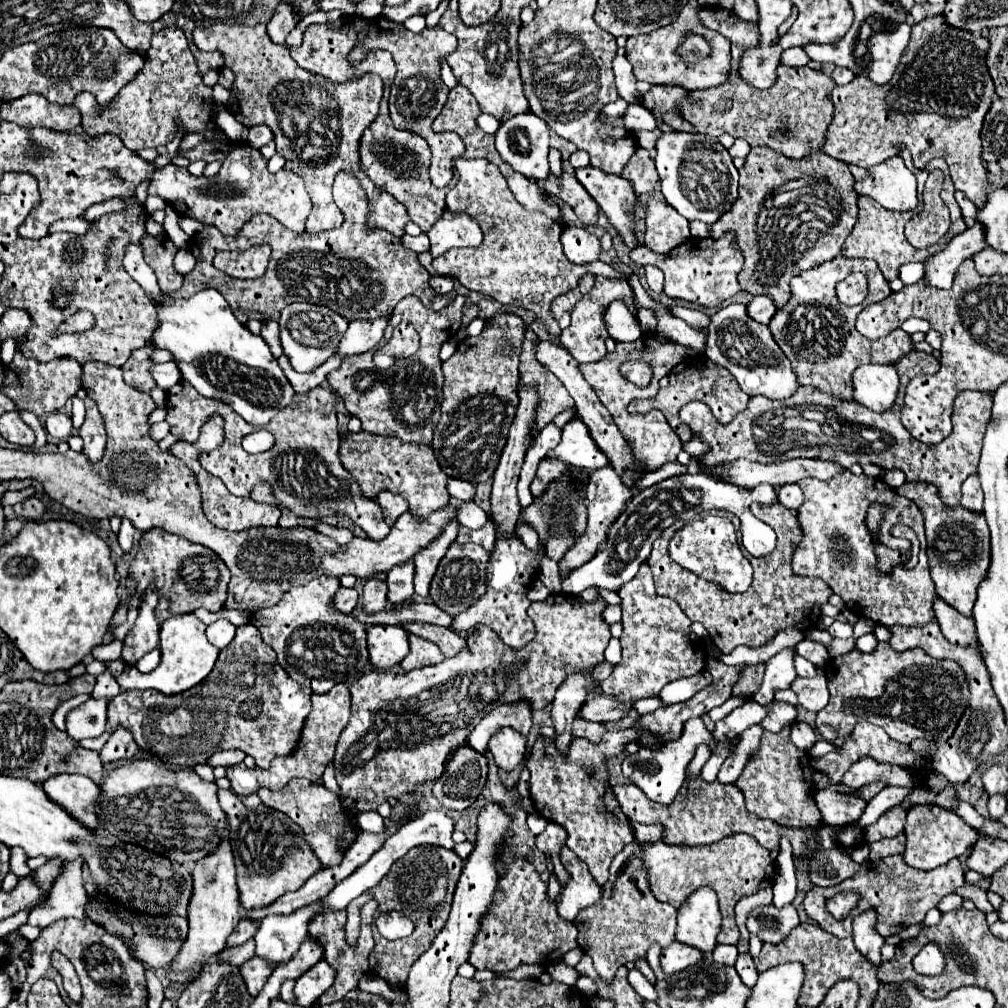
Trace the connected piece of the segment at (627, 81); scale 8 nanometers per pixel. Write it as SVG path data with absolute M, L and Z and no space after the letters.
M616 56L613 60L613 72L615 72L615 84L619 90L619 96L627 102L641 104L641 94L635 88L635 76L633 67L626 56Z

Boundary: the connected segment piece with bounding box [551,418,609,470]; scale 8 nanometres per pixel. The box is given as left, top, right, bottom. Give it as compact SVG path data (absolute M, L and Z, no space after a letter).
M573 418L571 422L565 424L561 442L551 452L551 456L559 458L575 468L587 468L587 470L597 470L597 468L609 464L605 454L601 454L599 446L591 438L587 426L579 418Z

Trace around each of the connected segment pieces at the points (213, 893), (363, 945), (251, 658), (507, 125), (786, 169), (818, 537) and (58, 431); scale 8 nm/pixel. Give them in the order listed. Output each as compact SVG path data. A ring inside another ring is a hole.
M221 838L215 852L209 856L197 860L193 864L193 896L191 904L187 908L189 912L189 934L185 940L185 946L177 954L177 958L171 962L171 982L187 982L193 980L201 966L207 962L209 956L217 954L223 946L221 942L227 940L227 936L235 930L237 922L241 920L241 904L239 904L239 890L237 890L237 874L235 874L235 862L229 838Z
M369 900L363 910L361 910L361 936L359 936L359 942L355 948L349 948L345 944L345 910L321 912L317 914L317 918L313 918L313 922L309 924L309 938L317 940L323 948L323 958L335 968L337 976L335 976L335 982L333 986L315 1002L317 1006L321 1004L333 1004L333 1002L341 1002L341 998L345 998L347 992L351 990L357 990L359 986L359 980L361 976L365 974L365 962L367 962L367 956L369 952L373 950L373 936L371 936L371 922L373 922L373 914L377 910L377 902L375 900Z
M243 624L237 628L233 642L219 652L213 674L209 674L209 678L205 678L201 686L195 686L189 692L181 692L173 696L159 694L157 690L121 692L119 696L109 700L105 732L97 738L81 740L81 746L99 752L107 742L107 738L117 728L125 728L133 734L133 740L141 750L153 752L153 756L157 756L161 762L175 764L179 768L193 770L197 764L207 764L207 760L217 750L231 750L231 748L243 750L245 754L257 760L259 768L267 768L273 758L289 756L295 752L309 710L311 710L311 690L307 686L293 682L285 674L285 670L277 664L275 650L261 640L261 634L253 624Z
M533 112L517 114L509 120L505 120L497 134L495 134L495 148L499 150L501 158L519 174L527 178L547 178L549 174L549 162L547 162L547 152L549 152L549 126L535 116Z
M753 148L749 152L749 156L745 158L745 166L739 170L739 186L741 186L741 194L739 194L739 200L731 206L731 210L727 214L721 216L721 220L717 220L713 226L711 226L711 238L721 238L723 234L727 232L733 232L733 238L735 238L735 244L739 246L743 258L745 258L745 264L739 272L739 284L741 284L741 290L757 296L757 294L769 294L777 306L785 306L787 300L791 298L791 288L789 288L789 282L791 278L795 278L801 270L807 270L807 268L813 268L813 266L819 266L827 260L833 260L835 256L839 256L841 248L843 248L843 242L847 240L847 236L853 232L855 224L857 224L857 192L855 192L855 180L853 180L853 174L849 170L849 164L843 162L843 160L837 160L837 158L831 158L829 156L829 176L825 176L823 172L823 178L825 180L845 180L845 190L837 184L837 182L831 182L833 188L839 192L839 198L843 202L843 212L849 212L849 214L843 214L841 218L837 218L837 222L833 226L829 226L829 230L825 234L821 234L815 226L815 240L807 240L805 232L787 232L787 214L769 214L769 200L771 200L771 206L773 206L773 198L769 198L777 188L779 188L779 180L793 180L793 178L799 178L803 176L799 172L799 162L779 154L779 152L773 152L771 148Z
M849 470L835 474L831 480L805 478L799 482L799 486L805 494L805 502L797 510L799 512L797 518L799 518L801 528L803 528L803 540L793 554L793 572L799 576L815 576L815 578L825 580L831 586L831 590L843 598L845 606L861 618L875 620L877 624L883 624L883 626L925 626L925 624L929 624L935 618L933 602L937 598L937 592L935 592L933 580L929 576L927 540L925 540L923 516L921 516L919 508L913 502L909 502L907 498L897 498L897 494L881 478L871 478L865 474L855 476ZM871 500L877 500L877 502L889 506L887 510L891 510L891 512L887 512L885 520L893 520L893 526L899 522L899 516L905 516L905 524L917 532L917 536L921 540L921 554L919 554L919 562L915 568L911 568L911 570L895 568L891 576L883 576L877 570L877 560L873 554L873 542L871 542L867 526L865 526L865 510L867 510Z
M53 412L45 420L45 430L55 440L67 440L71 436L71 430L73 430L71 418L63 412Z

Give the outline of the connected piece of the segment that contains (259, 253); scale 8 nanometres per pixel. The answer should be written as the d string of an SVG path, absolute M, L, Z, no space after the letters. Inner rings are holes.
M267 244L251 246L245 252L219 252L213 260L215 268L233 278L261 278L267 270L271 248Z

